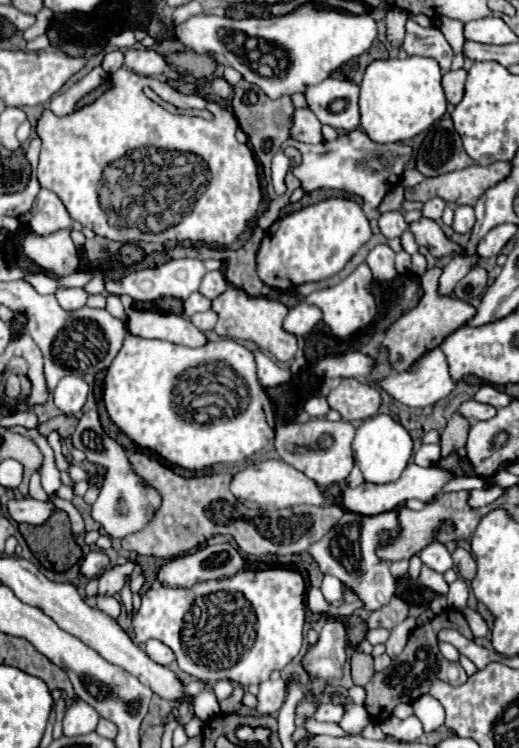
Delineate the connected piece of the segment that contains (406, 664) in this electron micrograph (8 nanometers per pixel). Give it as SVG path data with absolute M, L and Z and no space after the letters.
M458 610L442 612L442 614L434 616L428 624L416 628L412 632L412 636L408 638L408 644L402 650L402 654L384 672L378 672L370 680L370 684L366 684L368 696L366 696L364 706L366 706L366 710L368 710L368 714L370 714L370 718L374 722L382 722L384 718L388 718L398 704L402 704L402 702L410 704L410 702L418 700L420 696L428 694L428 688L436 678L440 678L440 680L444 680L444 682L448 682L452 686L460 686L460 684L464 684L468 680L468 676L466 676L466 672L464 672L464 668L460 664L448 662L438 652L438 638L436 636L438 636L438 630L442 630L442 628L454 628L454 630L458 630L462 634L470 632L468 622L466 622L462 612L458 612Z

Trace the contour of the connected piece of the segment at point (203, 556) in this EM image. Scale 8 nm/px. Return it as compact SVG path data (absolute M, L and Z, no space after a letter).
M214 544L170 560L158 572L158 582L172 588L190 588L204 580L220 580L242 572L246 560L230 544Z

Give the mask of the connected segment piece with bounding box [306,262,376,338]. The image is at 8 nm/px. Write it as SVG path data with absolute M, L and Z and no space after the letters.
M362 262L350 276L346 276L336 286L322 288L322 290L316 290L316 292L308 294L306 302L314 304L322 310L324 322L330 326L332 334L336 334L338 338L348 338L356 330L368 326L376 316L376 304L374 304L374 298L370 294L370 282L372 282L372 272L370 272L368 264Z

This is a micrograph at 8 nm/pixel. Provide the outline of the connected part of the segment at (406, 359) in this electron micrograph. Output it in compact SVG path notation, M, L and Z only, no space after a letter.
M440 268L426 270L426 274L422 276L424 296L422 296L420 304L414 310L406 312L400 320L396 320L384 334L384 340L382 340L380 348L386 352L388 364L396 372L406 372L418 358L422 358L426 352L438 348L444 342L446 336L450 336L454 330L462 328L476 314L476 308L472 304L466 304L462 300L454 300L450 296L440 296L438 294L440 274L442 274Z

